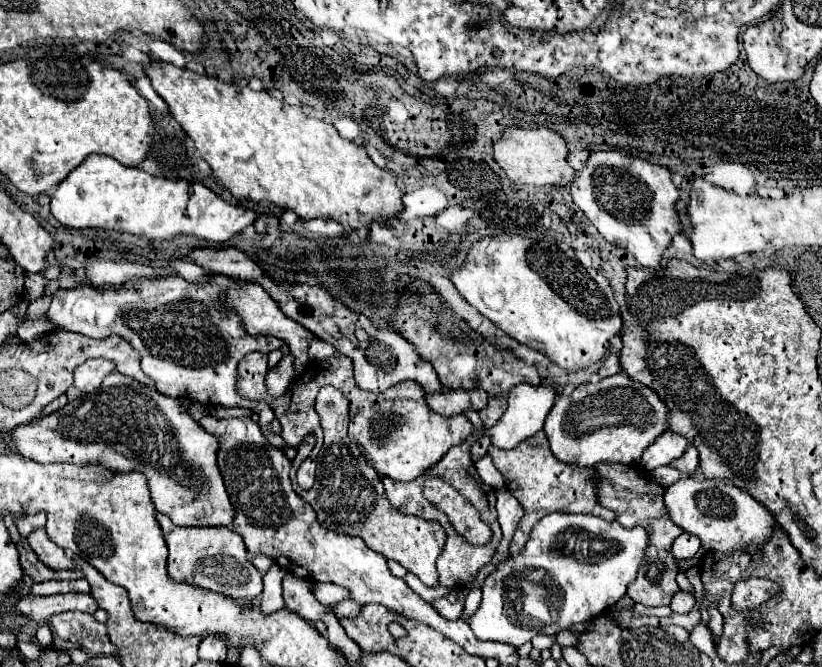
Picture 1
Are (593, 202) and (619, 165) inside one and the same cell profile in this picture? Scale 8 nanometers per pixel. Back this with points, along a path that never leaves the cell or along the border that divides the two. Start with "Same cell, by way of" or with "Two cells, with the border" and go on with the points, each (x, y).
Same cell, by way of (584, 180), (590, 165), (605, 161)

